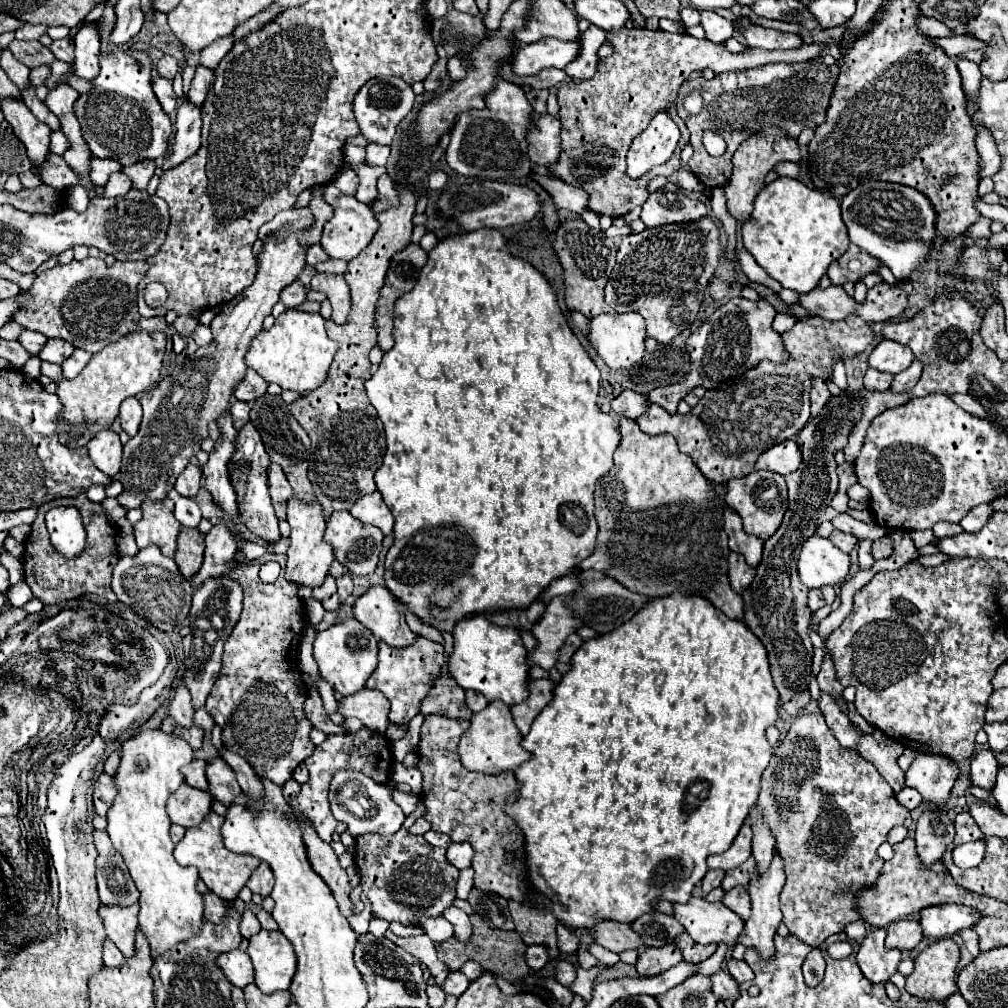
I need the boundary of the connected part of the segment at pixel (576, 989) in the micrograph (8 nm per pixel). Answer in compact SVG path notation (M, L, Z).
M594 965L592 969L580 969L576 967L576 981L570 985L570 991L580 995L586 1003L590 1001L590 995L592 995L592 985L594 985L594 979L598 977L598 973L602 973L602 965Z

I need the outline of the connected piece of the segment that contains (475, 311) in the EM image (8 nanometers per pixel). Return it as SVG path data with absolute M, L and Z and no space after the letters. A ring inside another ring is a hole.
M484 228L440 241L430 253L428 263L420 273L414 289L396 301L394 309L394 347L384 355L380 369L366 381L366 393L370 403L380 415L386 433L386 455L382 467L376 471L376 487L382 493L384 503L392 511L394 523L394 543L386 553L384 561L384 581L388 591L408 605L408 609L420 619L439 630L452 633L452 627L470 615L496 613L510 609L528 609L540 595L550 587L554 579L572 573L582 559L586 559L596 545L598 523L594 519L594 487L598 477L614 467L612 455L620 443L620 433L614 427L610 415L602 413L596 405L600 371L588 357L576 335L570 331L566 317L562 315L552 285L546 277L536 271L530 263L516 259L506 249L506 239L492 231L492 236L484 238ZM444 583L452 583L460 597L448 611L430 609L428 597L432 591Z

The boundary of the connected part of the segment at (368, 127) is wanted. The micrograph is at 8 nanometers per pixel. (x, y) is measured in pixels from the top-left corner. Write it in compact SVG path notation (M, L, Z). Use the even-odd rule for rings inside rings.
M374 77L362 85L362 89L354 97L354 117L360 125L362 135L372 143L390 145L394 141L396 129L400 121L412 111L414 107L414 91L408 83L398 77Z

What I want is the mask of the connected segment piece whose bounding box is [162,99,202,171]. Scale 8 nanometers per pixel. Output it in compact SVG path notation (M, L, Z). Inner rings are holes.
M188 99L178 107L176 113L176 131L174 131L174 143L164 159L162 169L172 169L180 165L184 159L192 157L198 147L200 147L200 127L202 127L202 117L200 109L194 107Z

